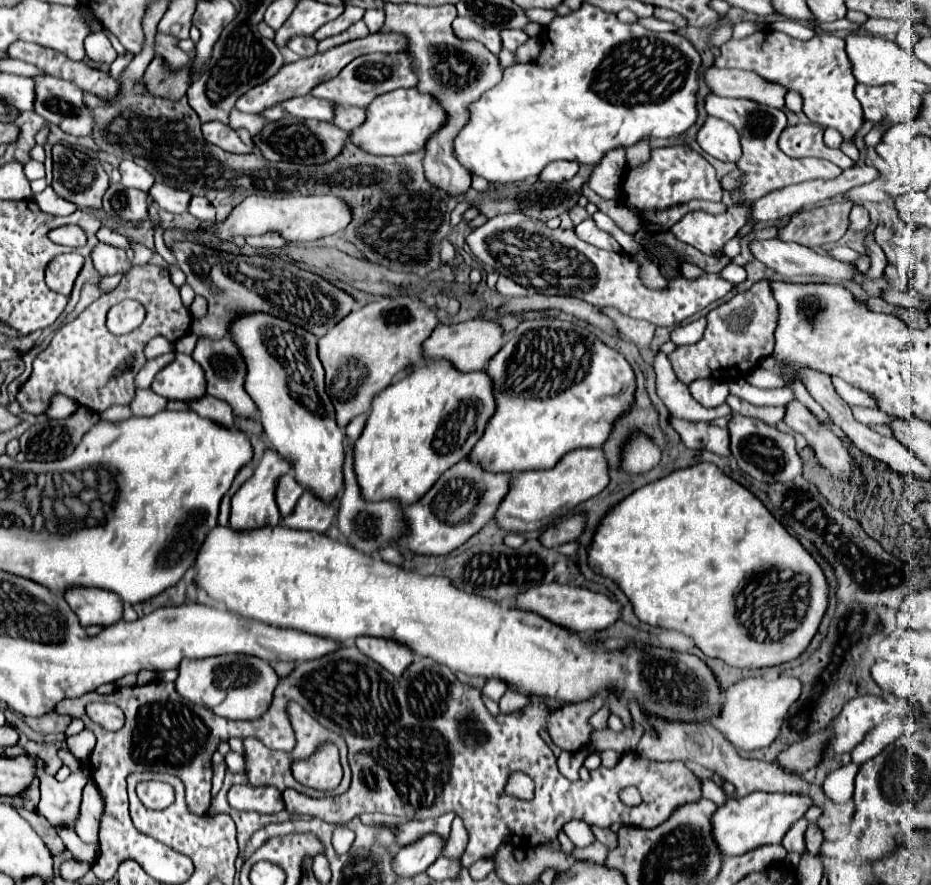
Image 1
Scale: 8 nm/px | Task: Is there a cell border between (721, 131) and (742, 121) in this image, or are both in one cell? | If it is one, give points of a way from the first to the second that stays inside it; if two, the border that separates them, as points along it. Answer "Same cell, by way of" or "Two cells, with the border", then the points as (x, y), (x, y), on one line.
Two cells, with the border (709, 116), (728, 121), (739, 133), (743, 154), (739, 161), (737, 161), (737, 164)

